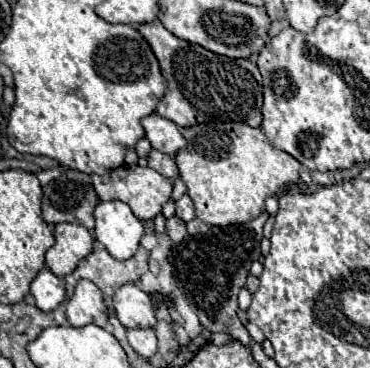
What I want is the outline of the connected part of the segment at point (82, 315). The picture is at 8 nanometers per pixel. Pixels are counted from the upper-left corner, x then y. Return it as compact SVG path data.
M83 279L77 287L73 297L67 303L67 319L73 327L85 327L89 323L95 323L99 327L107 327L107 307L103 303L103 293L101 289Z

